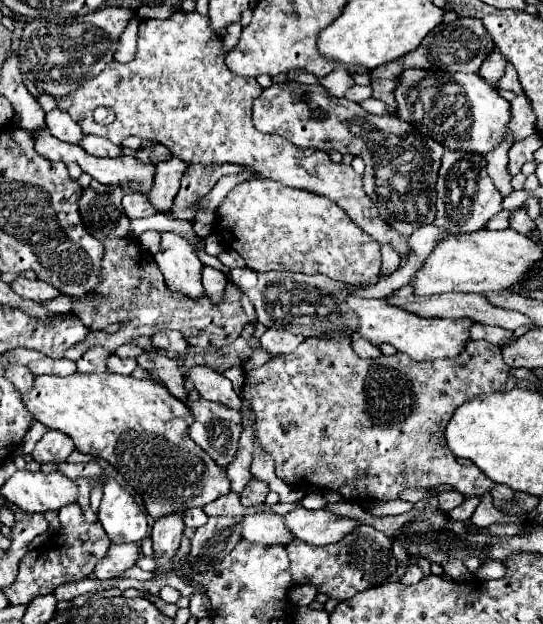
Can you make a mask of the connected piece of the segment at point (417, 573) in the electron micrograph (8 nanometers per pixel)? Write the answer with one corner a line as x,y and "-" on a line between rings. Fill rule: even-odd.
409,564
409,566
407,566
407,572
401,576
399,582
403,582
403,584
415,584
415,582
419,582
421,578
423,578
423,572
419,570
419,566
417,566
417,564

